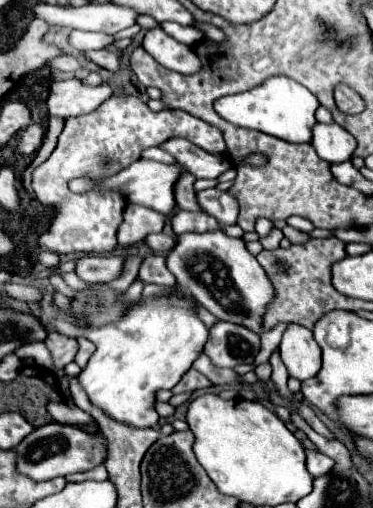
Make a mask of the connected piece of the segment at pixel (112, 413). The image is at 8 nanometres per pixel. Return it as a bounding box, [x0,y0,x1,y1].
[56,297,209,429]

